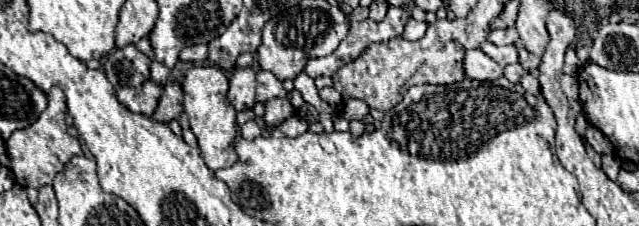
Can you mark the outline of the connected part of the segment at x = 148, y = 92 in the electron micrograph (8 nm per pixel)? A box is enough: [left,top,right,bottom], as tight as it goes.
[116,81,162,117]

